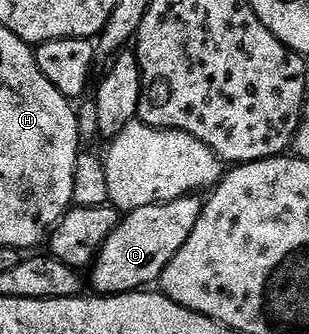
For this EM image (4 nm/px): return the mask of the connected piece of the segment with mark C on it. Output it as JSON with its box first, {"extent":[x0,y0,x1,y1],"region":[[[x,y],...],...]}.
{"extent":[91,194,202,296],"region":[[[190,194],[162,204],[139,206],[134,212],[124,213],[121,223],[107,238],[107,242],[103,242],[97,252],[97,259],[91,265],[92,291],[115,296],[156,285],[171,258],[175,258],[175,254],[183,250],[183,242],[191,238],[191,230],[195,230],[195,222],[199,222],[202,207],[202,197]]]}

